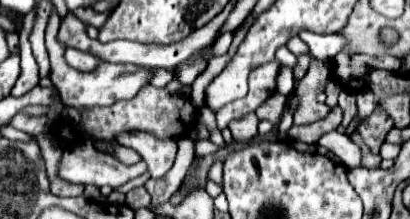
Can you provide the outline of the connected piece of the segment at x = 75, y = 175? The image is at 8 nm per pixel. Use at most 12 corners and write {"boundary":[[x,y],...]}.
{"boundary":[[80,139],[64,149],[60,177],[80,185],[128,183],[146,171],[126,167]]}

